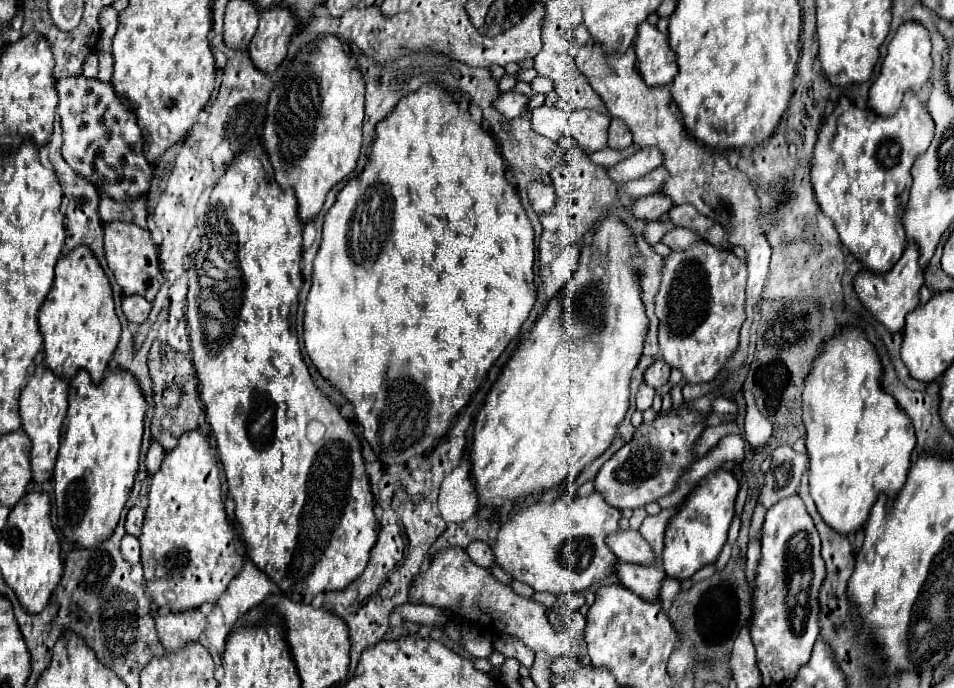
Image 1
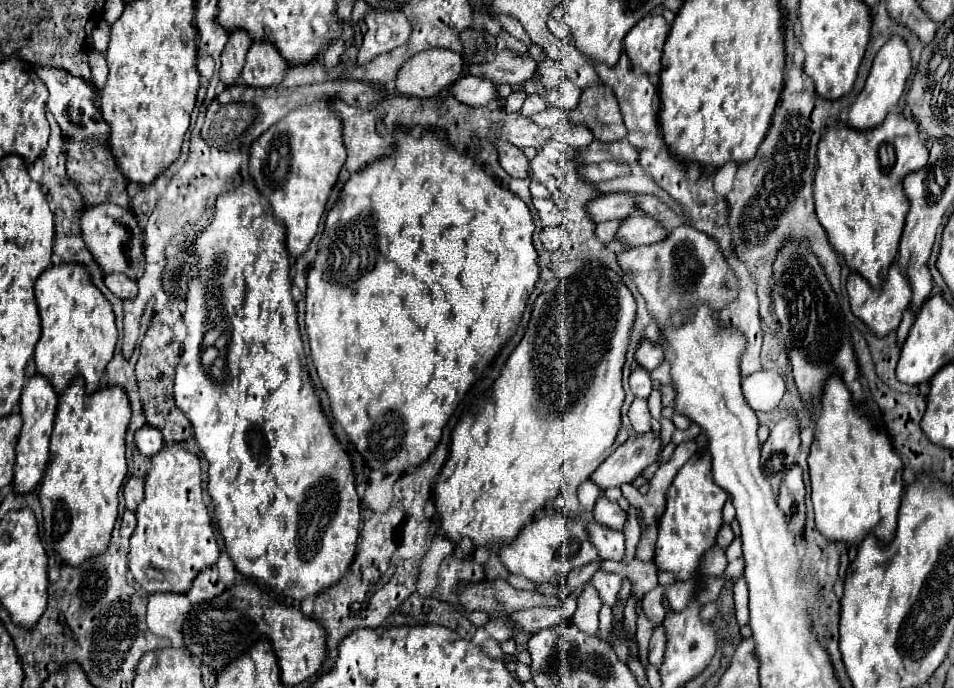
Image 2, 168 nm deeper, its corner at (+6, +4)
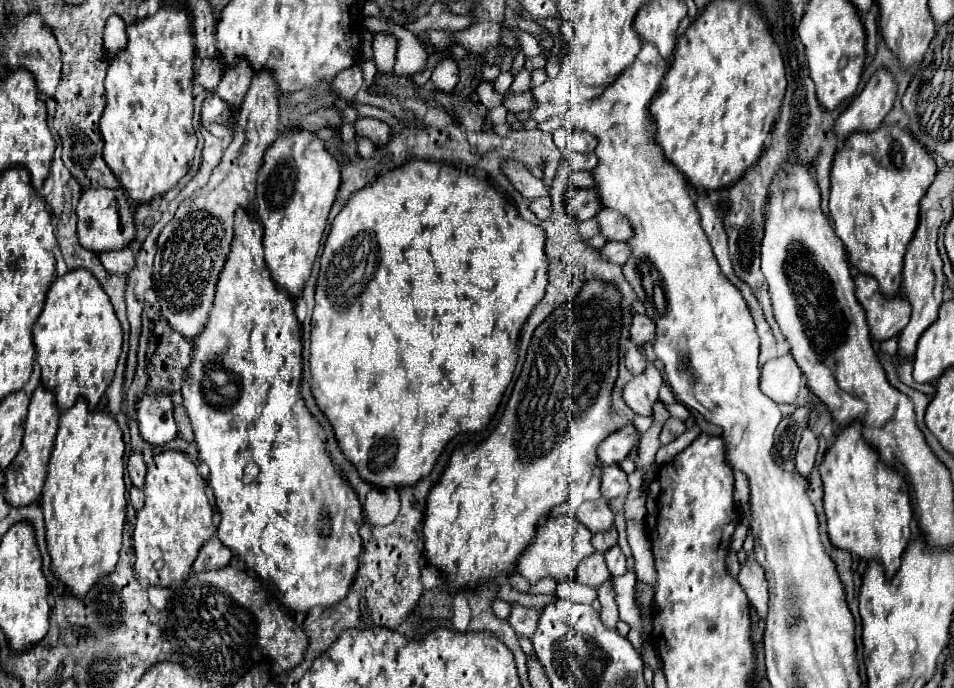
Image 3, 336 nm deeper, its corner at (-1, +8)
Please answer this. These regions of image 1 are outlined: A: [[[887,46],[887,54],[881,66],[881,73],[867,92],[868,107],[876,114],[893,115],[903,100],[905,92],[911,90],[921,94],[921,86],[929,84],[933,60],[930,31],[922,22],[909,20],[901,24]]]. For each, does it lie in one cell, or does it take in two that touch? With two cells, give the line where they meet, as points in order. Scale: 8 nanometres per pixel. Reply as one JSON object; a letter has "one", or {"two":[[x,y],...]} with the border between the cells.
{"A":"one"}

